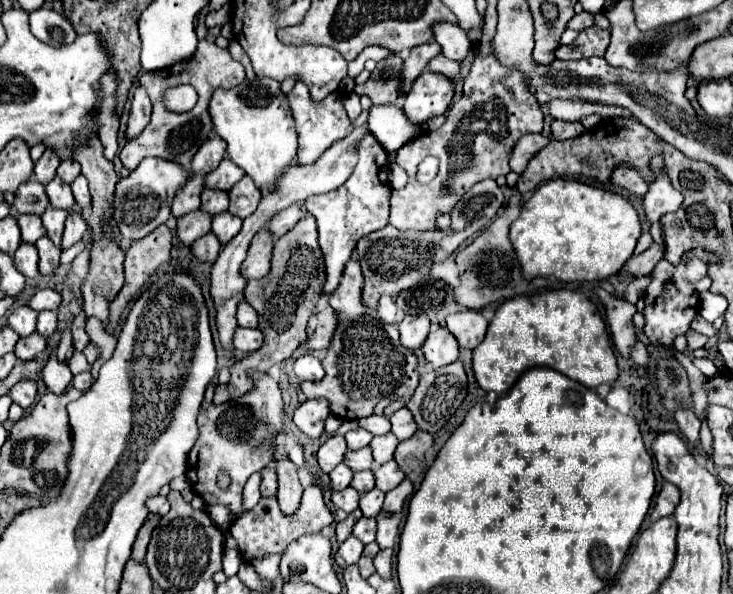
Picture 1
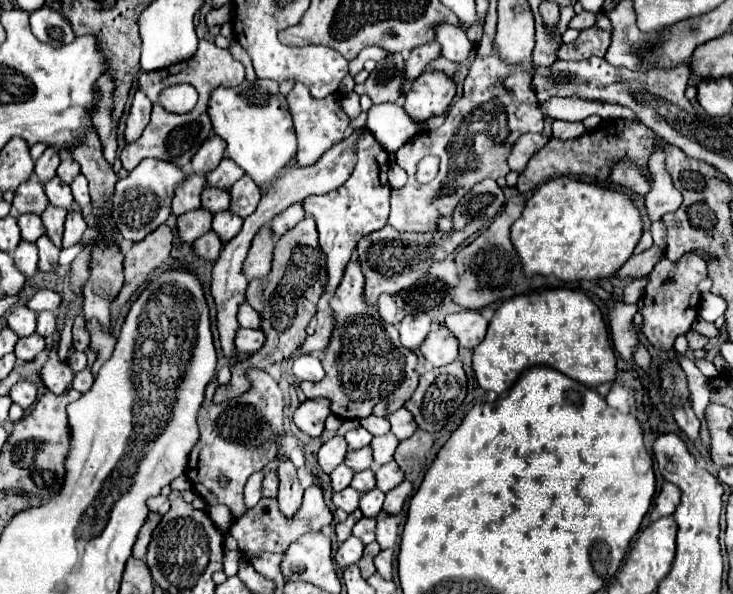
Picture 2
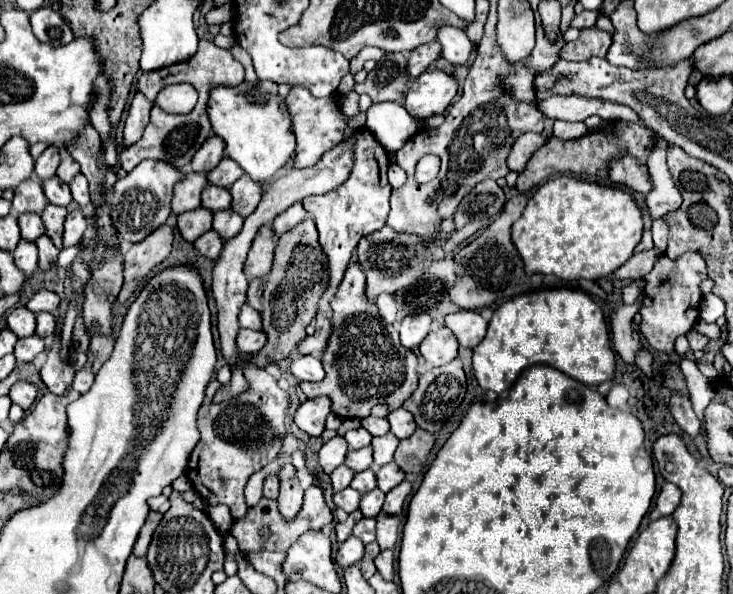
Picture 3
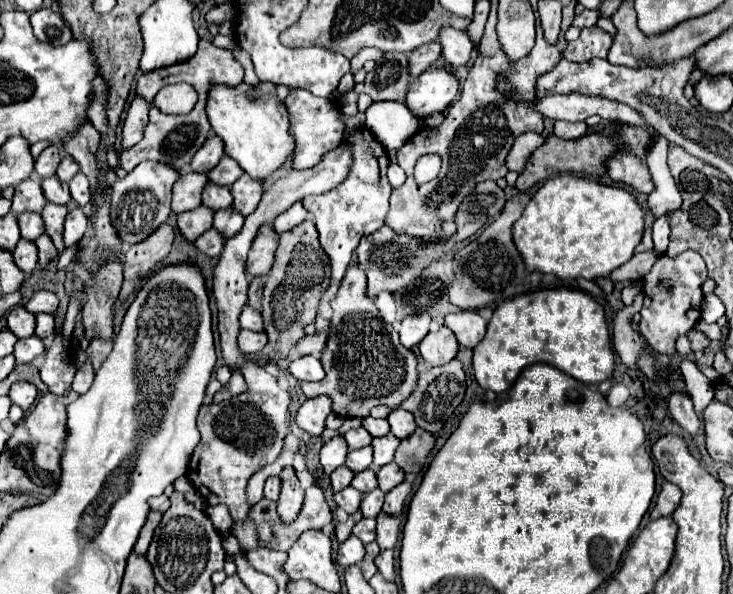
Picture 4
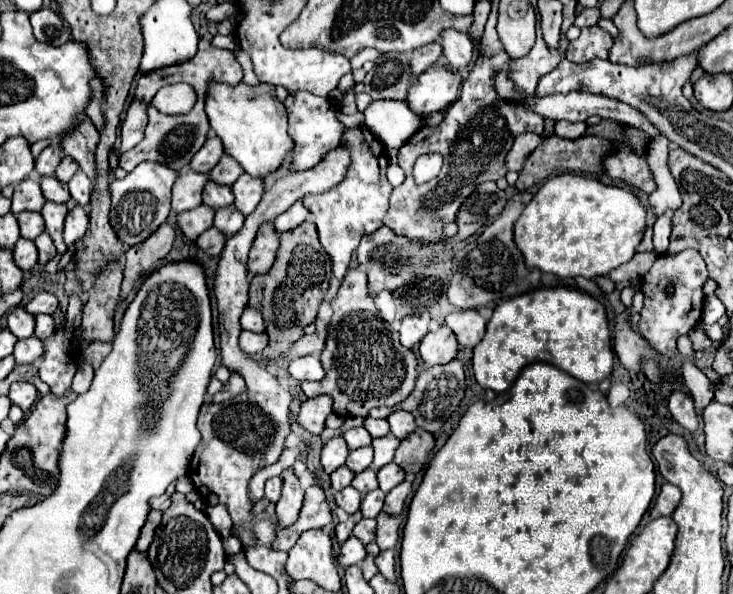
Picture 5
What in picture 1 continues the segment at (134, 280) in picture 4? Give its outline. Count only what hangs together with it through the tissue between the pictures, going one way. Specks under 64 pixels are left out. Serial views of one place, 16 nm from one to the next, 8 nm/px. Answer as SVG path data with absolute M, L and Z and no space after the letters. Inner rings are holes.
M166 224L156 228L144 240L132 242L124 260L124 274L126 274L124 288L110 304L110 324L108 324L110 334L114 332L114 326L122 314L122 308L132 300L132 296L142 286L148 284L156 268L160 268L170 258L170 248L172 248L172 232Z

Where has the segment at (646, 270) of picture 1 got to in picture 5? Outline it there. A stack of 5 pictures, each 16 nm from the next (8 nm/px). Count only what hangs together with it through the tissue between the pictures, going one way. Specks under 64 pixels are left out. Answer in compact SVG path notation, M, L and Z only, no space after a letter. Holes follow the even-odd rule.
M644 252L644 254L636 254L628 264L622 264L620 268L612 270L608 276L614 282L628 282L630 278L640 278L644 276L644 270L648 266L652 266L652 260L656 260L654 252Z

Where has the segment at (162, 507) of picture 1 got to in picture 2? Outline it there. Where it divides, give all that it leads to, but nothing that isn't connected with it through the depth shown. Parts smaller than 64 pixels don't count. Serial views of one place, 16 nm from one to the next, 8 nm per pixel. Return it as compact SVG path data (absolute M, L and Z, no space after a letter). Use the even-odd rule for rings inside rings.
M156 496L156 498L148 498L148 508L152 512L158 512L158 514L166 514L170 504L168 504L168 498L166 496Z

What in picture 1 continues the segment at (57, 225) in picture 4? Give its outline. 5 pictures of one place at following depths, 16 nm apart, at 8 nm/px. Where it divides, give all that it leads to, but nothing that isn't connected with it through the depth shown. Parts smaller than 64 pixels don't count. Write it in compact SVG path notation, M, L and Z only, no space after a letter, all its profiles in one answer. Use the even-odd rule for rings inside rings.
M48 206L46 212L42 214L42 222L46 226L46 234L48 238L60 248L60 240L62 240L62 230L64 230L64 220L66 220L68 212L62 210L62 208L54 208L54 206Z

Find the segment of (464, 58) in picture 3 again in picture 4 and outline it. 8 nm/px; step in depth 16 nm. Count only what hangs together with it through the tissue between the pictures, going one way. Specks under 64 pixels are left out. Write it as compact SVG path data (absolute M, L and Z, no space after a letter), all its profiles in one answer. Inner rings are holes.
M444 28L444 30L440 30L440 44L442 44L444 58L452 64L454 70L468 66L474 44L466 32L460 32L454 28Z

